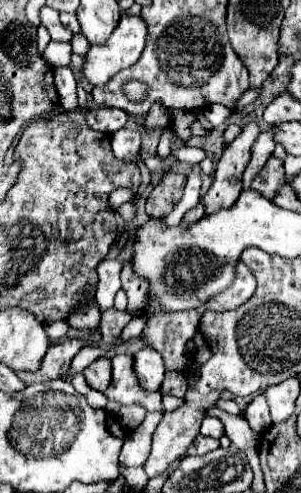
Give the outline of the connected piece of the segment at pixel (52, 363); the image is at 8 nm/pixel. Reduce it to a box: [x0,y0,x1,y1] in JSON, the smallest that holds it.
[19,339,89,385]

